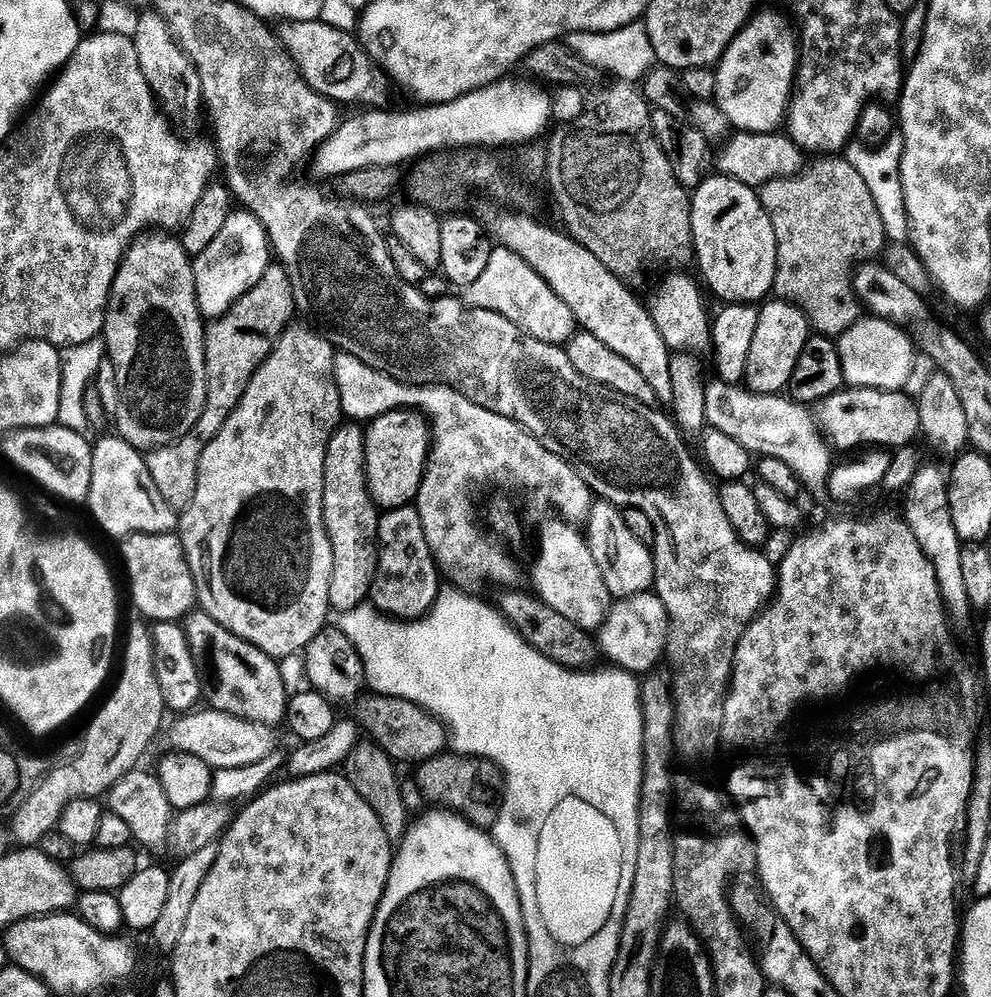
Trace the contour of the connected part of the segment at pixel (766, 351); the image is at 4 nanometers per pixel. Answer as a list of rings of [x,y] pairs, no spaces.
[[[769,299],[760,308],[758,327],[754,332],[754,343],[747,359],[744,375],[747,389],[758,395],[775,396],[783,393],[794,374],[794,366],[798,366],[798,358],[806,346],[809,335],[810,325],[803,310],[789,304],[787,300]]]

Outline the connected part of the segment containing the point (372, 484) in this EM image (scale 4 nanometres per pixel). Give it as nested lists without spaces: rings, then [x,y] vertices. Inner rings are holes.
[[[415,410],[387,412],[367,425],[364,434],[364,472],[368,476],[368,492],[372,495],[377,509],[389,510],[411,505],[420,493],[420,487],[408,488],[408,476],[400,476],[396,470],[384,470],[388,472],[380,476],[380,468],[375,460],[376,452],[396,452],[396,456],[400,456],[396,464],[404,460],[404,456],[408,456],[408,460],[416,456],[416,468],[424,472],[428,465],[428,450],[431,447],[432,429],[429,421]],[[388,444],[392,444],[392,448],[388,448]],[[402,480],[404,484],[400,484]]]

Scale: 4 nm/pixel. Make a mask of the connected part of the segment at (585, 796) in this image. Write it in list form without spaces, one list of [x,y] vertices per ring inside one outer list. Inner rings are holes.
[[[441,587],[428,614],[418,620],[398,620],[379,612],[371,603],[365,602],[353,612],[345,612],[339,617],[339,631],[358,650],[364,659],[364,679],[373,693],[383,696],[396,696],[406,699],[422,707],[434,716],[447,729],[447,739],[453,753],[461,756],[475,756],[489,760],[502,773],[502,799],[494,820],[516,820],[520,812],[516,808],[524,808],[524,804],[548,804],[548,812],[556,812],[556,816],[572,816],[572,812],[592,812],[592,816],[628,816],[622,825],[622,835],[626,854],[634,858],[638,852],[638,830],[640,787],[643,784],[643,710],[640,706],[641,681],[633,673],[615,666],[605,666],[601,672],[595,670],[573,670],[558,665],[534,649],[512,628],[511,624],[495,607],[491,608],[456,588]]]

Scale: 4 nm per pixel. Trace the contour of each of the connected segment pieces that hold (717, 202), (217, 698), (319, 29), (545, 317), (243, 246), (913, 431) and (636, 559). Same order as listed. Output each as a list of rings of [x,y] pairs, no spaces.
[[[709,175],[700,181],[691,193],[692,239],[694,260],[700,263],[700,272],[708,288],[720,299],[730,304],[756,304],[763,301],[776,287],[776,235],[768,212],[764,209],[757,189],[744,185],[734,177]]]
[[[193,610],[182,621],[189,649],[196,663],[202,669],[203,683],[206,685],[206,700],[218,712],[225,712],[255,724],[265,724],[275,729],[276,724],[283,725],[290,699],[286,682],[280,674],[280,664],[267,656],[258,646],[230,634],[210,614],[203,610]]]
[[[321,18],[314,22],[284,22],[279,25],[278,35],[282,46],[292,55],[292,60],[298,66],[302,78],[320,96],[335,102],[337,105],[343,104],[364,104],[365,109],[380,110],[385,107],[388,100],[388,88],[390,81],[387,72],[369,56],[363,44],[355,35],[343,32],[340,28],[335,28],[332,24],[327,24],[327,19]]]
[[[501,246],[493,249],[482,277],[465,289],[464,301],[470,308],[486,309],[486,311],[500,314],[508,321],[513,322],[519,329],[550,345],[567,345],[578,330],[572,310],[553,292],[551,286],[522,258],[514,255],[510,249]]]
[[[234,210],[228,220],[226,220],[226,225],[223,226],[222,231],[216,236],[216,239],[193,261],[195,294],[198,298],[201,315],[208,320],[224,316],[232,308],[234,301],[244,296],[245,293],[253,289],[261,281],[262,274],[266,272],[268,267],[271,267],[271,264],[272,243],[264,224],[247,210]]]
[[[845,387],[815,405],[814,423],[819,435],[824,435],[823,439],[833,449],[841,448],[844,452],[860,448],[863,444],[885,450],[907,448],[913,443],[911,440],[915,436],[921,435],[919,406],[904,390],[883,392],[877,388]]]
[[[605,500],[593,503],[586,521],[586,539],[613,599],[632,597],[653,589],[656,560],[655,557],[652,558],[651,547],[634,537],[625,524],[623,511],[618,506]]]

